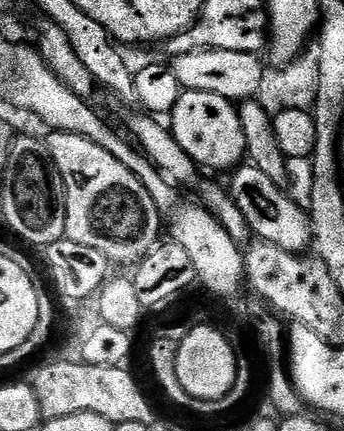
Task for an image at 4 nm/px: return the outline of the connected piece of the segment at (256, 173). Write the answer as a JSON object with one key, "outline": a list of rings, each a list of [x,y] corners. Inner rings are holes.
{"outline":[[[242,163],[233,170],[228,192],[230,198],[240,207],[244,213],[244,219],[250,225],[251,234],[255,238],[270,241],[276,247],[280,247],[289,253],[305,254],[311,248],[314,239],[314,228],[310,226],[310,214],[302,209],[289,197],[283,186],[278,185],[264,171],[260,171],[254,165]]]}

